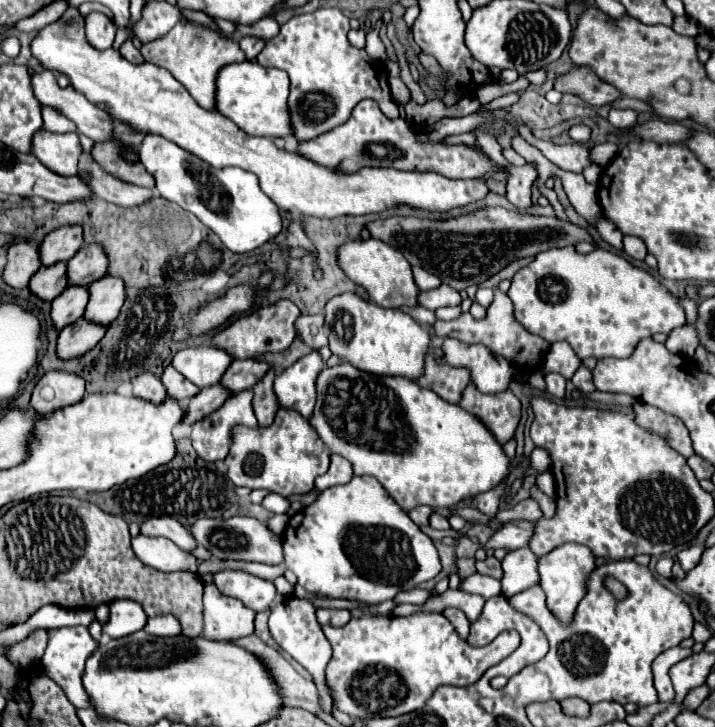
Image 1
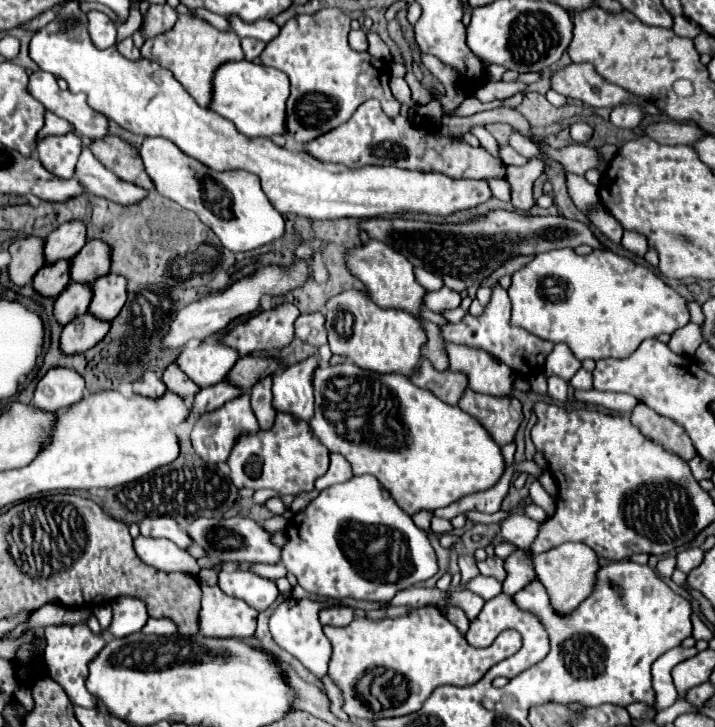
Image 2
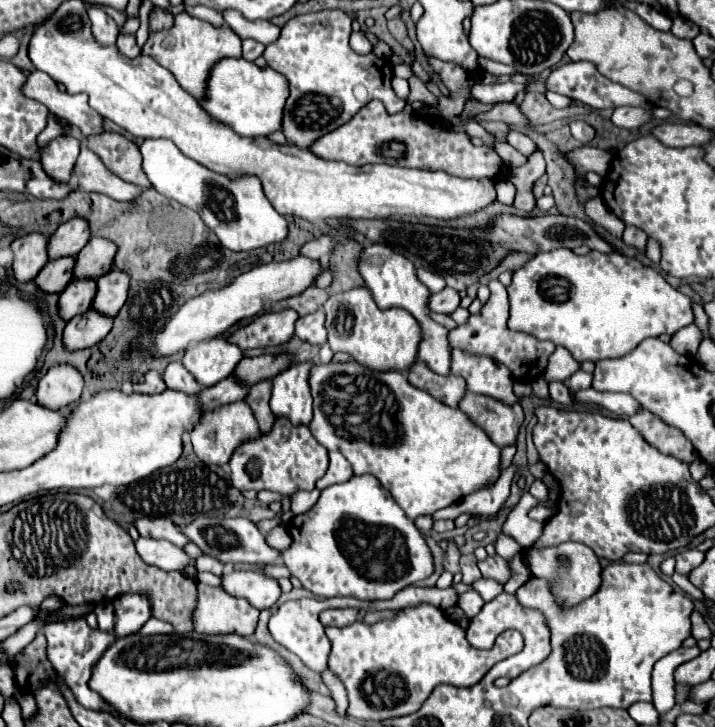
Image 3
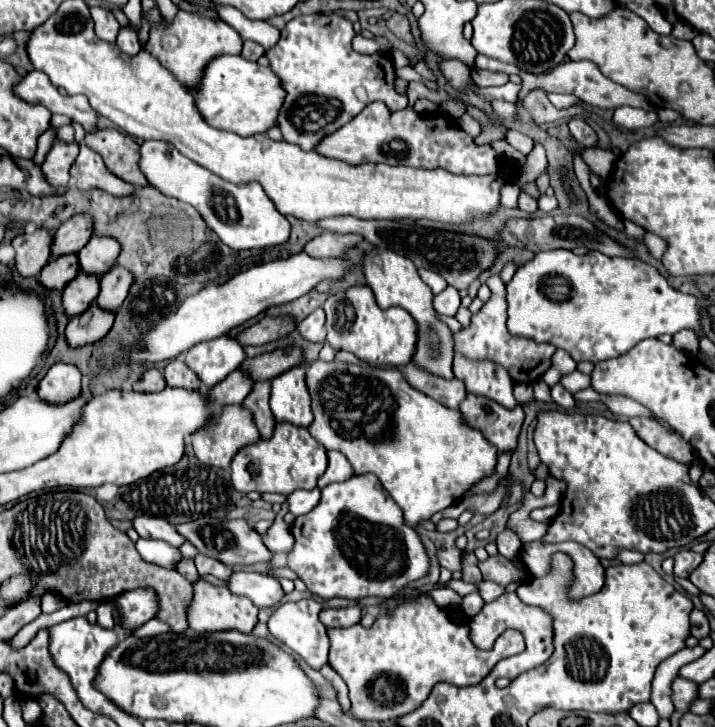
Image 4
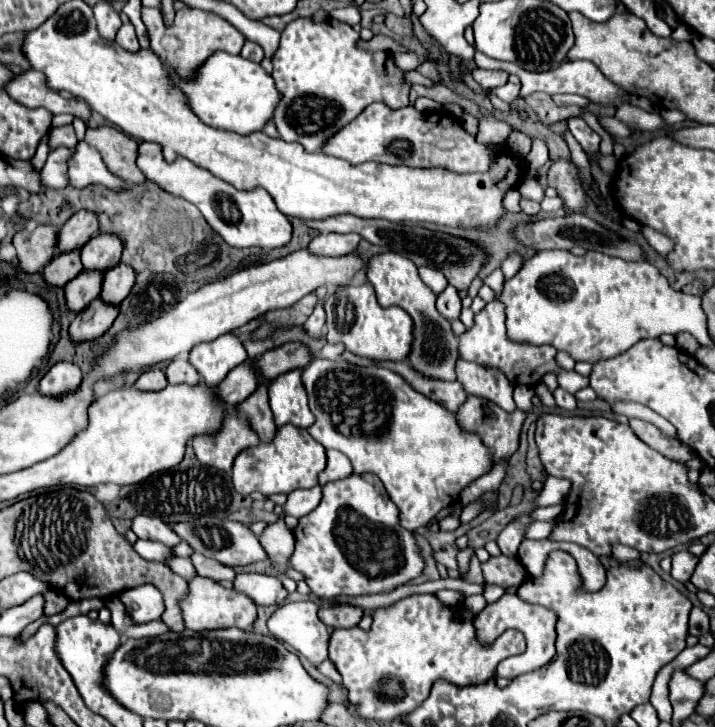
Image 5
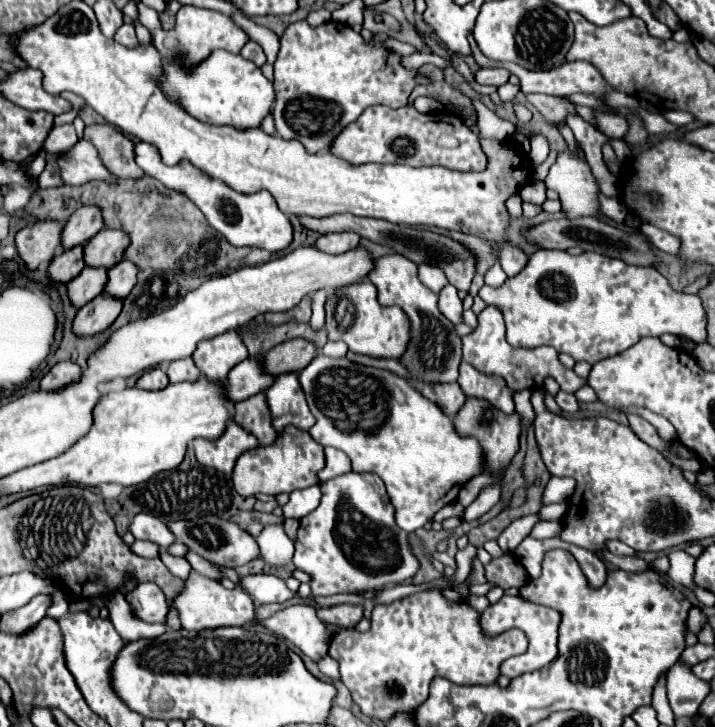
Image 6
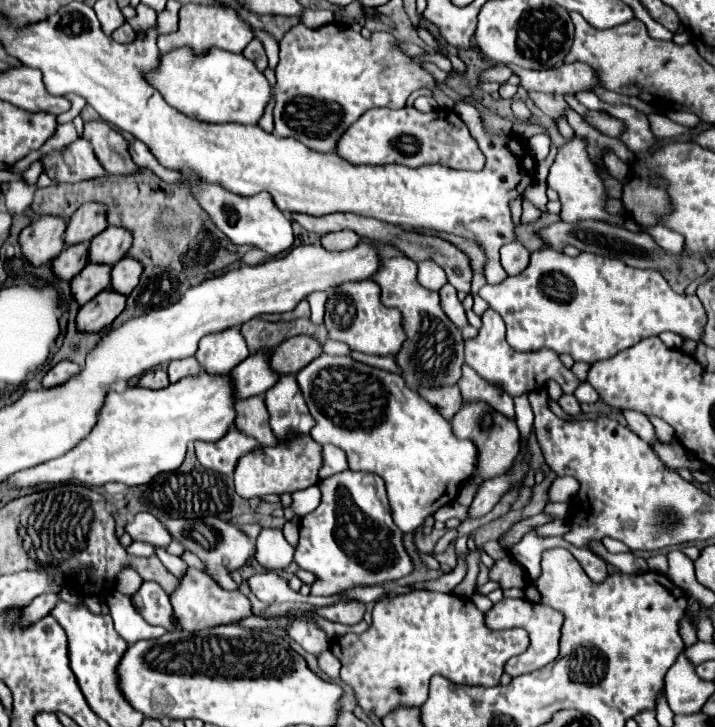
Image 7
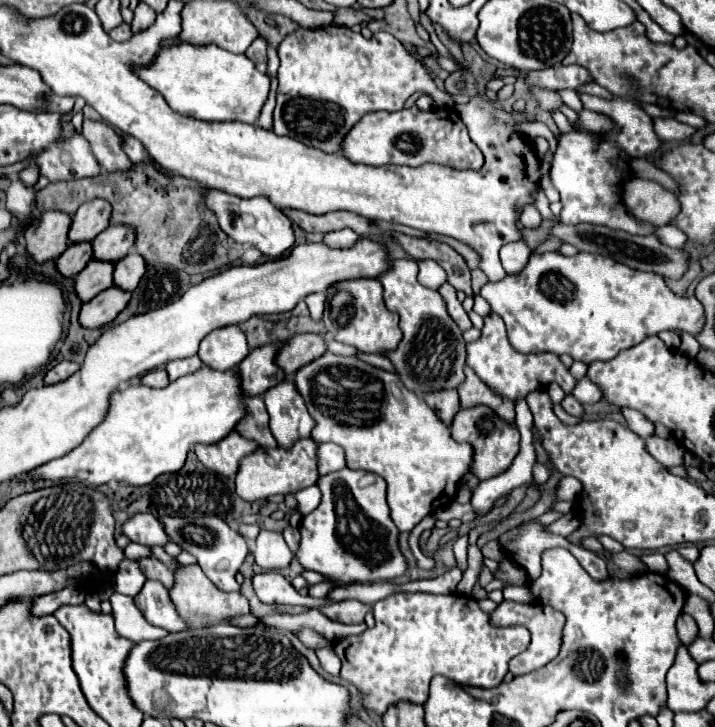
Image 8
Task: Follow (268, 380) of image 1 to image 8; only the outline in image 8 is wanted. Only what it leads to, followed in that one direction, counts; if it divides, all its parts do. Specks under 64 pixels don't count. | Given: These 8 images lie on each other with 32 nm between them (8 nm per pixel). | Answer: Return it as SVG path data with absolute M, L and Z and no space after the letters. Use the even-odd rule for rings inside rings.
M262 396L246 398L244 406L246 406L246 416L236 424L236 432L240 432L244 438L256 440L262 448L274 448L276 438L270 432L268 412Z

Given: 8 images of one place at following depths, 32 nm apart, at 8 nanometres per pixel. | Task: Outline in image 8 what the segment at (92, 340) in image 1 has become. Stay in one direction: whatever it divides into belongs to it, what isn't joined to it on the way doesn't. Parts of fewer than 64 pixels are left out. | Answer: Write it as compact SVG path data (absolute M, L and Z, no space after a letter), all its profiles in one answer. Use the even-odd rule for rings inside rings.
M112 286L82 306L78 322L84 328L92 328L92 330L102 328L110 324L126 308L128 300L130 300L130 292Z

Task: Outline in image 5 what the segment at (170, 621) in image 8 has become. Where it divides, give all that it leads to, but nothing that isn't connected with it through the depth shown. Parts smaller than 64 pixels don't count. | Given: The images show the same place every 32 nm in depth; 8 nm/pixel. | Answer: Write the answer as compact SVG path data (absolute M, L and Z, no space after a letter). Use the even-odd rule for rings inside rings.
M144 584L140 588L124 590L120 594L120 600L126 608L128 618L134 624L144 624L152 620L160 620L160 614L164 612L162 606L162 596L152 584Z

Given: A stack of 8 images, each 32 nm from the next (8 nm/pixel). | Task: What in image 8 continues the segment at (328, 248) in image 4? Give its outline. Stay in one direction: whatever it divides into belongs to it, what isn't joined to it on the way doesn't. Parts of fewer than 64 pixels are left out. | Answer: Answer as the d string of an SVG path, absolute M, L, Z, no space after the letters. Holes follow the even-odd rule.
M344 228L344 230L338 230L338 232L328 232L324 236L324 244L328 248L352 248L354 244L358 242L358 234L352 232L350 228Z

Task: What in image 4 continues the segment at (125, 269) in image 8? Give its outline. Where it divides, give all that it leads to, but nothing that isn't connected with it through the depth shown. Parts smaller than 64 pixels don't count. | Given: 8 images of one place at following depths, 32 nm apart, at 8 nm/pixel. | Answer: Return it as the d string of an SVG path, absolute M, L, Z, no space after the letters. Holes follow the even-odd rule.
M112 268L100 276L100 292L96 304L106 312L116 312L128 296L132 284L132 274L124 268Z

